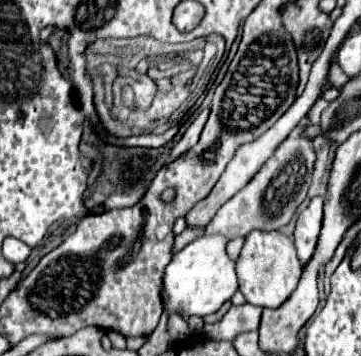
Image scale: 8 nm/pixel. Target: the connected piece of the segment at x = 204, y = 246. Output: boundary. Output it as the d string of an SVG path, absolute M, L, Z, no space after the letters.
M204 234L184 246L172 262L166 266L164 292L166 308L170 314L188 314L188 316L208 316L220 310L238 290L238 280L234 272L234 262L226 254L228 238L220 234Z

